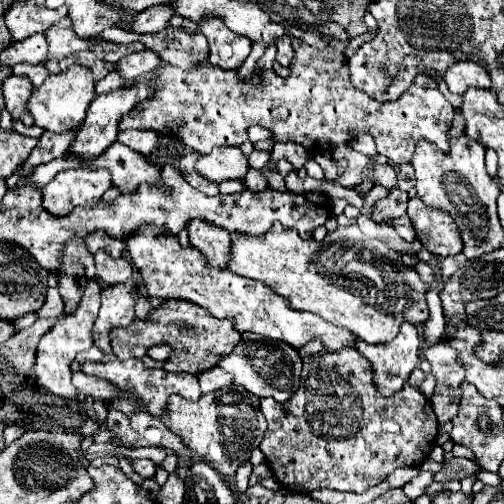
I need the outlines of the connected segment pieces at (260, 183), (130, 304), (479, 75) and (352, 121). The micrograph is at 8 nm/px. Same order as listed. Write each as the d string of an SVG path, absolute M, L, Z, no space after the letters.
M254 168L248 170L248 174L244 176L244 182L246 182L248 190L256 190L256 192L260 192L260 190L266 190L266 188L268 188L268 180L266 180L266 176L264 176L260 170L254 170Z
M129 279L126 283L102 290L102 306L94 322L92 336L94 336L94 344L106 353L112 349L110 330L114 326L128 326L136 320L135 301L132 297L132 290L135 286L136 282Z
M454 62L446 74L444 74L444 82L448 84L450 92L454 94L462 94L468 86L482 86L482 88L490 88L490 76L488 72L476 64L476 62Z
M332 38L330 48L316 50L308 44L304 44L302 40L292 42L294 58L290 64L290 68L292 68L290 78L280 78L276 72L264 72L264 76L254 74L252 80L242 82L242 80L238 80L236 72L226 72L220 68L212 68L208 64L200 66L194 72L184 72L176 66L164 64L164 66L156 68L154 74L146 76L146 78L138 78L138 80L148 80L148 84L152 84L156 92L150 100L142 102L134 110L130 110L128 116L122 118L120 130L126 130L126 128L154 128L160 132L168 130L168 132L176 134L176 138L182 140L184 146L198 150L200 154L210 154L212 148L216 148L216 146L240 146L242 142L248 140L246 130L254 124L268 128L276 142L296 142L296 144L304 146L306 150L314 148L316 152L334 150L334 146L338 146L340 142L350 142L358 134L370 132L376 138L378 152L388 156L394 164L410 162L412 152L414 152L414 142L420 138L432 140L442 150L448 150L446 132L452 124L454 108L442 96L442 92L438 90L438 84L430 76L420 74L420 78L415 78L412 86L396 102L376 102L368 94L364 94L362 90L356 90L350 84L348 64L346 64L346 56L344 56L346 44L348 42Z

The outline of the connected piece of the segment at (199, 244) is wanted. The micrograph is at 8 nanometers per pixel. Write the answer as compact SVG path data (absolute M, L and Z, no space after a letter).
M194 218L188 222L190 244L206 254L212 268L226 268L230 258L230 232L216 224Z

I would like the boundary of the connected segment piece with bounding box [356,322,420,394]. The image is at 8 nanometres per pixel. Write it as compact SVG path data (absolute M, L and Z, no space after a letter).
M402 322L394 340L384 344L368 344L364 340L356 340L356 350L360 350L360 354L364 354L372 364L380 392L394 394L404 386L410 372L420 362L418 330L410 322Z

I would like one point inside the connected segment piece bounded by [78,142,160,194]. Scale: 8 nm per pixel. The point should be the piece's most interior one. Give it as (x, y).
(129, 169)

